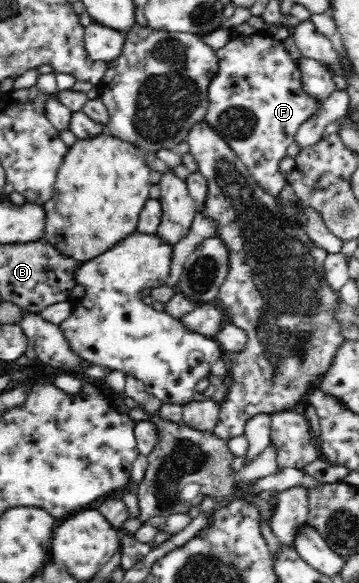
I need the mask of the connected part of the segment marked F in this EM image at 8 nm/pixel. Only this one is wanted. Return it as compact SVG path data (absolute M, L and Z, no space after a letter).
M266 33L235 35L215 51L215 56L219 59L219 69L208 87L209 108L205 122L230 145L262 189L277 196L286 184L285 175L278 170L278 163L285 157L287 147L294 142L295 132L320 113L324 101L314 99L306 93L298 62L289 55L282 41L277 41Z

